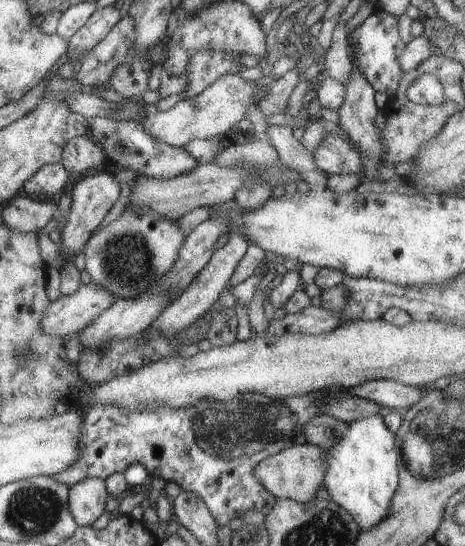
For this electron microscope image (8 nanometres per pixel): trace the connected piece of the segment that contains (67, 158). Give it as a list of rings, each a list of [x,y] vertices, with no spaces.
[[[86,136],[74,137],[63,147],[59,163],[73,175],[87,175],[99,169],[107,157],[102,146]]]

